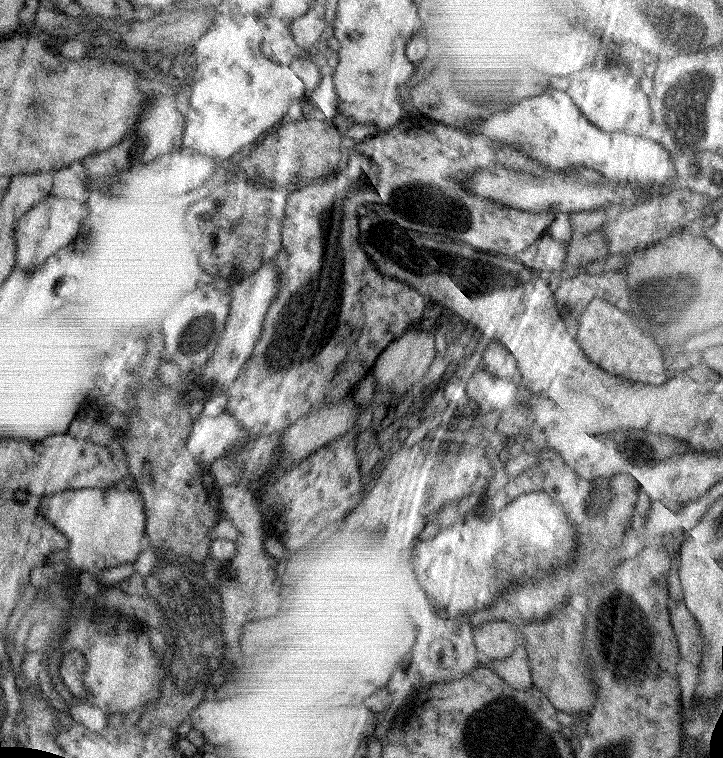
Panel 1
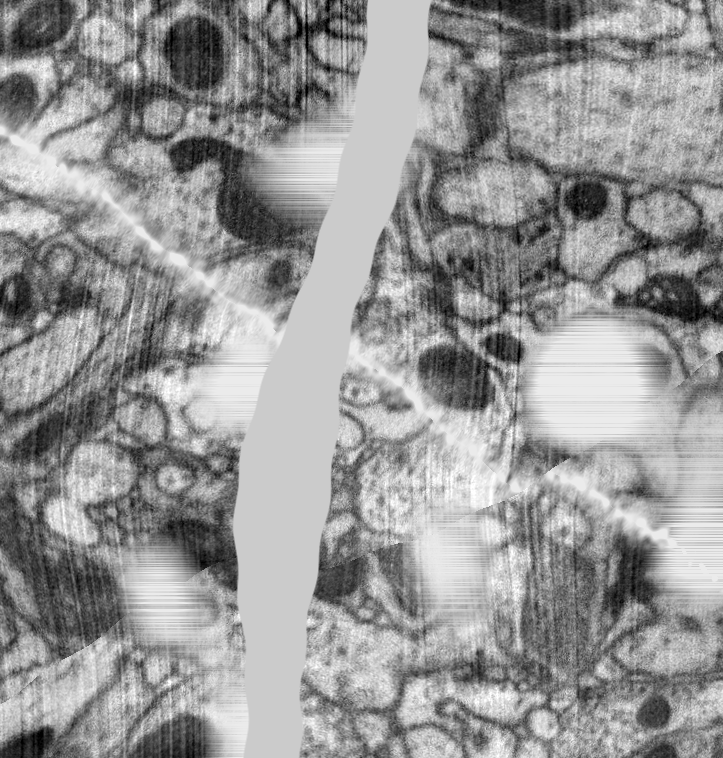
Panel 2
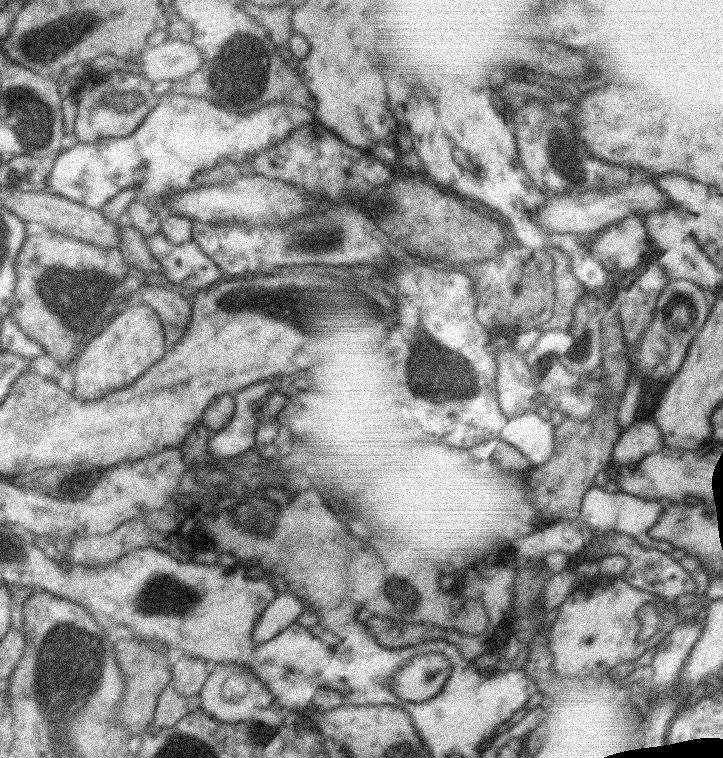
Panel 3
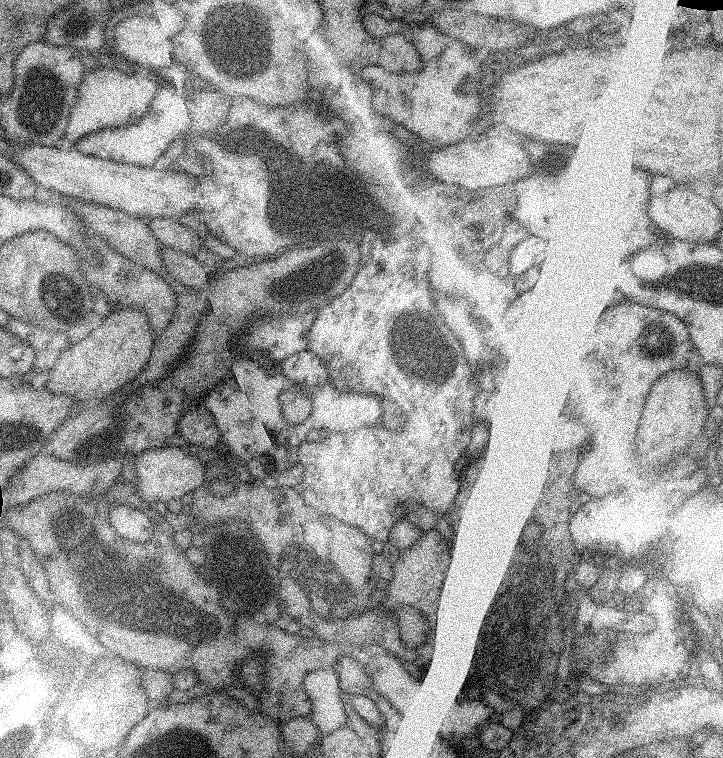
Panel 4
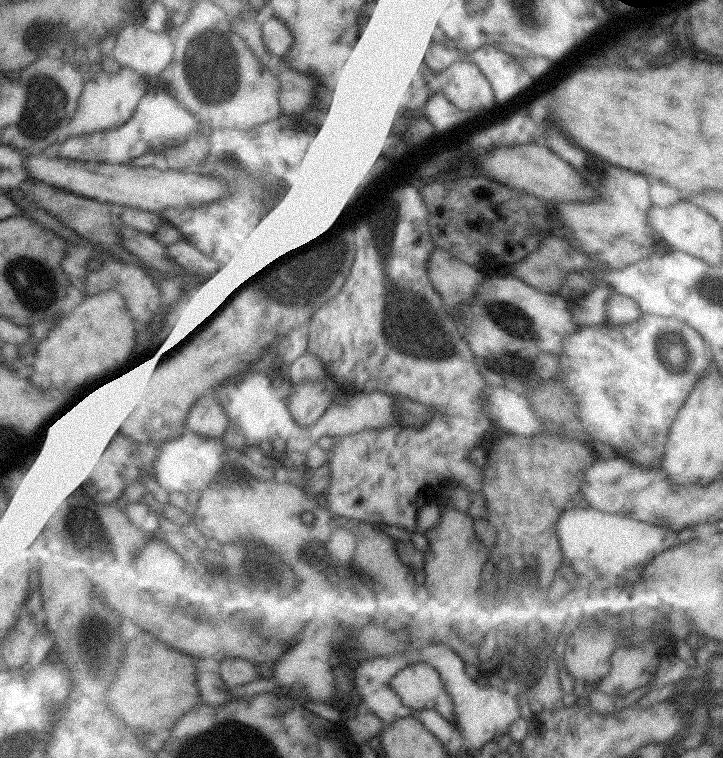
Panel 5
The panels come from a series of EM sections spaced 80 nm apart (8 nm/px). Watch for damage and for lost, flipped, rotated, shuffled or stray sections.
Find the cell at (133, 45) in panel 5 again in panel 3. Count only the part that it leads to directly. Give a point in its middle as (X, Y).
(172, 60)

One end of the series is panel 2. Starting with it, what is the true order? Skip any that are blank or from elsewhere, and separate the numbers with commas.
2, 4, 5, 1, 3

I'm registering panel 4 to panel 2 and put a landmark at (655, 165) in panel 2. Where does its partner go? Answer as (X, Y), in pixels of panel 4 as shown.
(666, 160)

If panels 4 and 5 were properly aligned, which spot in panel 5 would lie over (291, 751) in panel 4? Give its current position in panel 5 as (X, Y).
(350, 749)

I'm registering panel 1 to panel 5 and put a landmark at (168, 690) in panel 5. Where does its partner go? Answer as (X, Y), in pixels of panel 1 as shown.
(561, 673)

